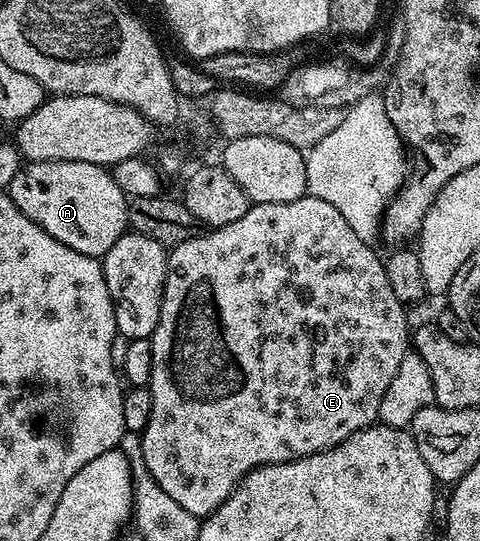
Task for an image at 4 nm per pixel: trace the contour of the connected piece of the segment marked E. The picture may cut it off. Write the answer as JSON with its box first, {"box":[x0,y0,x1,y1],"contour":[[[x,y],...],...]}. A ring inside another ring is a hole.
{"box":[141,194,409,518],"contour":[[[310,194],[297,198],[293,202],[281,202],[280,204],[251,204],[247,213],[241,218],[237,218],[237,222],[229,222],[229,226],[221,226],[220,228],[212,228],[197,234],[193,238],[189,238],[185,242],[174,245],[167,253],[167,277],[165,278],[165,286],[163,287],[163,301],[161,302],[161,318],[157,322],[157,330],[150,338],[151,353],[153,354],[153,370],[151,371],[150,390],[153,398],[153,408],[149,414],[149,424],[145,426],[145,430],[141,433],[143,440],[143,450],[145,464],[148,466],[150,474],[156,480],[158,486],[165,490],[169,497],[178,505],[183,506],[185,510],[198,518],[206,518],[229,498],[229,494],[239,485],[240,480],[255,468],[260,468],[266,464],[284,464],[290,460],[296,460],[302,456],[308,456],[314,452],[320,452],[326,448],[337,446],[341,442],[345,442],[345,438],[349,438],[357,430],[369,428],[379,419],[379,407],[381,406],[381,397],[385,394],[385,390],[389,390],[389,382],[393,382],[393,378],[397,374],[397,366],[401,366],[401,358],[405,358],[405,354],[409,351],[409,328],[407,332],[407,312],[408,309],[397,298],[397,294],[393,294],[393,286],[389,286],[389,278],[385,274],[385,263],[374,252],[372,245],[366,240],[357,238],[357,234],[353,230],[353,226],[349,226],[349,222],[345,222],[345,218],[341,218],[341,210],[329,206],[329,202],[325,202],[321,198]]]}

